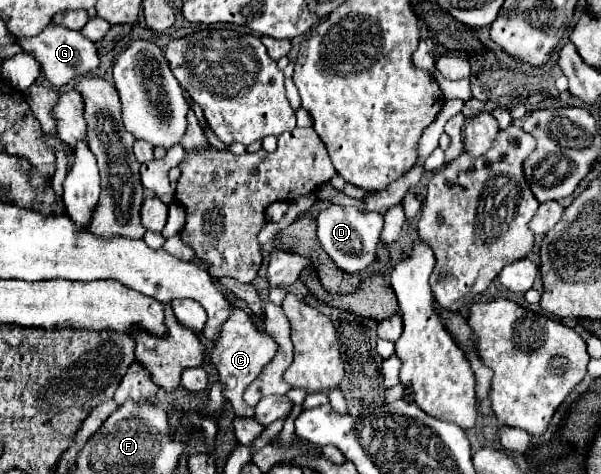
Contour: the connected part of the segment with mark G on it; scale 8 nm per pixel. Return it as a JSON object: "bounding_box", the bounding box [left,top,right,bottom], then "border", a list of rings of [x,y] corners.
{"bounding_box":[19,23,99,87],"border":[[[49,23],[39,35],[23,39],[19,45],[23,47],[23,51],[31,53],[37,59],[45,79],[55,87],[67,85],[71,79],[75,79],[79,75],[87,75],[99,67],[95,43],[89,41],[87,37],[83,37],[81,31],[71,31],[71,29],[65,29],[61,25]]]}

